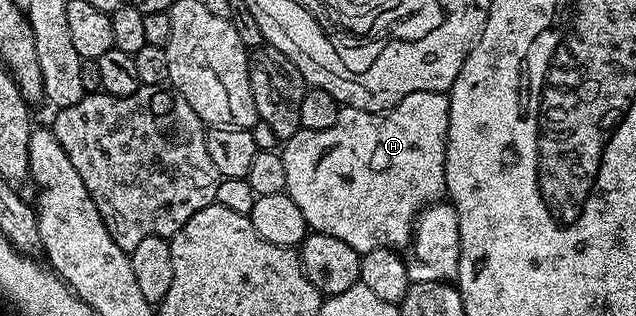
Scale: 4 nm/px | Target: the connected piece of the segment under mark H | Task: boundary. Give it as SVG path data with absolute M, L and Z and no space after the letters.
M443 92L407 94L384 114L362 108L342 107L335 126L327 130L302 128L280 149L287 170L285 192L303 210L306 225L314 232L331 234L356 252L376 248L405 250L413 238L417 215L446 195L445 151L449 125L449 97Z

